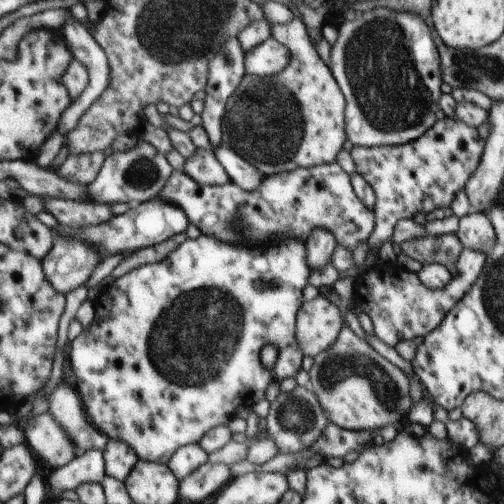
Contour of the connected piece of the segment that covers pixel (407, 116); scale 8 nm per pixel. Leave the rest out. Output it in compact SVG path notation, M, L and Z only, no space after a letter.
M380 7L359 14L357 20L345 21L337 31L337 41L330 50L330 68L345 96L345 131L354 147L403 145L416 140L436 124L443 78L431 23L414 13Z

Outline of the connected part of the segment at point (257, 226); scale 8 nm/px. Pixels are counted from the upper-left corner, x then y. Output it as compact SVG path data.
M335 161L334 163L316 165L315 167L307 169L297 168L292 169L291 171L278 173L277 175L268 175L255 191L244 190L236 183L232 182L218 186L202 185L194 181L193 178L188 176L184 171L173 169L170 178L166 181L166 184L162 187L162 190L157 194L157 198L164 198L168 203L172 203L174 206L180 207L187 214L189 222L201 230L202 235L214 237L216 240L222 241L229 245L238 245L243 247L248 247L249 245L264 245L265 243L270 243L275 239L284 239L285 237L295 237L305 244L305 242L309 239L309 236L312 234L313 229L324 229L330 231L335 236L335 241L338 245L347 248L350 252L352 252L354 248L360 244L360 242L367 241L370 238L370 235L375 227L374 211L370 207L367 207L362 200L359 199L359 196L356 196L351 183L351 178L342 169L342 167L340 167L338 161Z

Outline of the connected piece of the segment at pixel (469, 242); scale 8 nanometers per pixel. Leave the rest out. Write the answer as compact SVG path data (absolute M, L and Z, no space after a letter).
M470 212L459 218L458 230L454 233L464 249L479 250L488 254L496 244L496 233L491 218L486 212Z

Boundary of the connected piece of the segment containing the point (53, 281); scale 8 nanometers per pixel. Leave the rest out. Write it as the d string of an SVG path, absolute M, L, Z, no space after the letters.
M55 236L52 254L42 260L46 280L60 294L84 286L102 261L97 249L84 241Z

